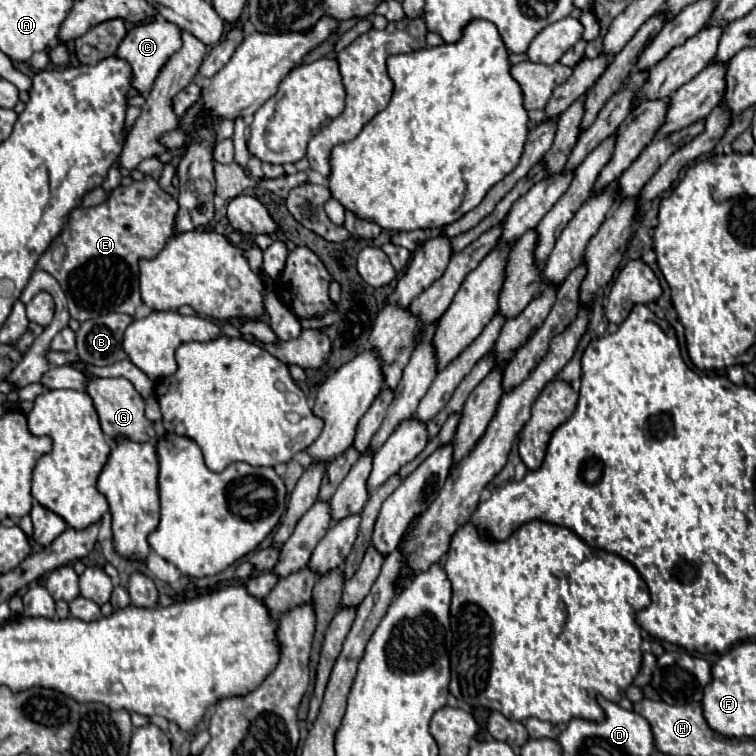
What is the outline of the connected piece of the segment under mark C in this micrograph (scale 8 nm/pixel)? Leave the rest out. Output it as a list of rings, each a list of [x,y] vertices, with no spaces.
[[[153,20],[153,22],[147,22],[143,26],[135,26],[125,36],[125,40],[121,42],[121,46],[117,50],[117,58],[123,58],[125,62],[129,62],[129,66],[131,66],[131,86],[141,96],[145,96],[151,90],[153,80],[157,78],[157,74],[163,68],[163,64],[167,62],[167,58],[171,54],[175,54],[179,50],[179,46],[181,46],[181,30],[175,24]]]

